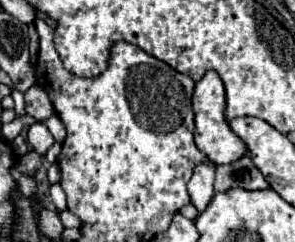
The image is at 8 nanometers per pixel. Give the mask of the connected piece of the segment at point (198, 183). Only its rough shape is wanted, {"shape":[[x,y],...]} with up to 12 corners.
{"shape":[[201,162],[189,180],[189,196],[199,212],[211,202],[215,164]]}

